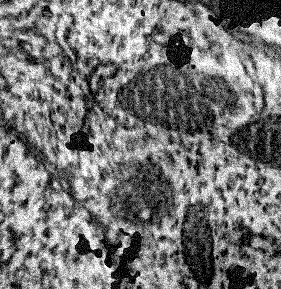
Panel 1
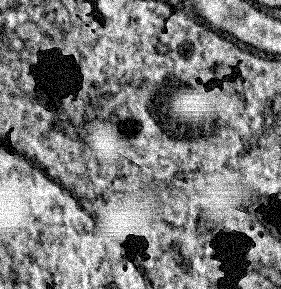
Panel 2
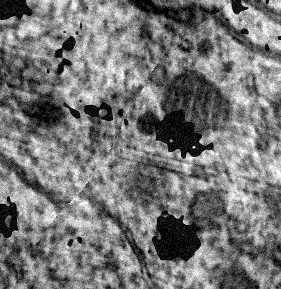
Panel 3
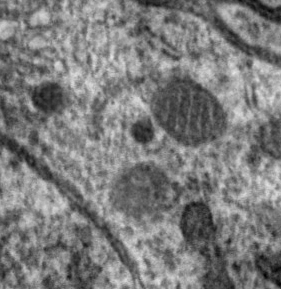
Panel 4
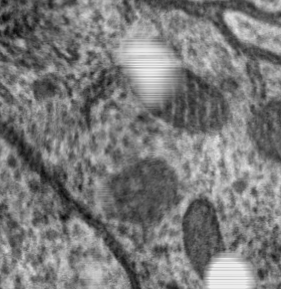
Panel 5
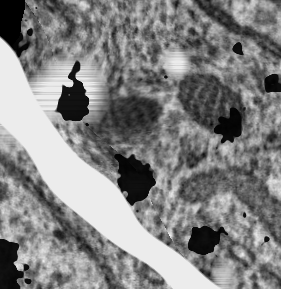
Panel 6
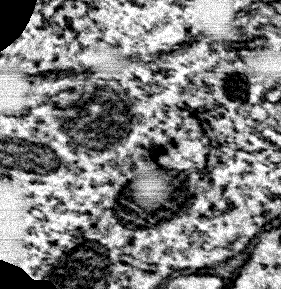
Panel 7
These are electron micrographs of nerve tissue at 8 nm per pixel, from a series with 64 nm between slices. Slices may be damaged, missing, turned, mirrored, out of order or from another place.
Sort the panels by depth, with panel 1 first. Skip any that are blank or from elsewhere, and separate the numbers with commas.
1, 5, 7, 4, 3, 2, 6

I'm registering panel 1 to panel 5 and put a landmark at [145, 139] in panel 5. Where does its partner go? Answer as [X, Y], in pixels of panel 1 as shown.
[141, 146]

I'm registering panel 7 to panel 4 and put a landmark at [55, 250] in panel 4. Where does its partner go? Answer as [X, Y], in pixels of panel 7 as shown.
[90, 18]

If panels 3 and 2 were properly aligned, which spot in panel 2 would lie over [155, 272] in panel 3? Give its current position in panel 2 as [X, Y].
[162, 287]

